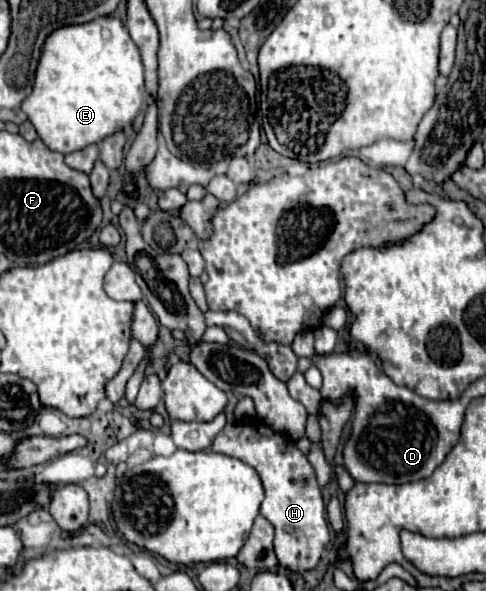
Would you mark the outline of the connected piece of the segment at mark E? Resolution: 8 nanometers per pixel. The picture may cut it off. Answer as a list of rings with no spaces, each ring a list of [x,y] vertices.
[[[99,16],[87,24],[63,26],[49,34],[35,72],[33,92],[23,102],[21,110],[33,122],[39,138],[43,144],[47,144],[47,148],[53,152],[71,154],[87,148],[87,144],[99,144],[99,140],[105,140],[111,136],[111,132],[119,132],[119,128],[131,128],[143,106],[143,98],[145,82],[139,48],[117,16]]]

